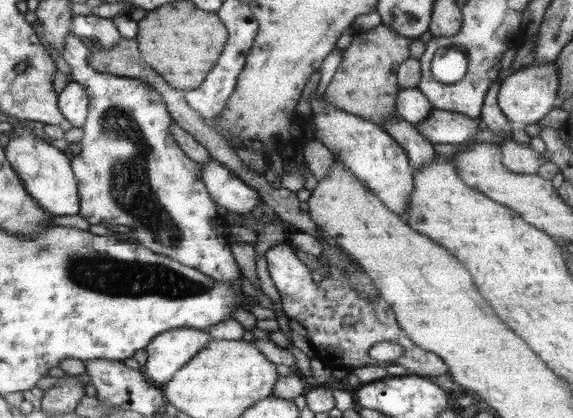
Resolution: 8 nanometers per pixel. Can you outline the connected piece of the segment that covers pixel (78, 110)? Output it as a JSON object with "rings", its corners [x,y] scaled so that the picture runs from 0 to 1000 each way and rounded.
{"rings":[[[119,196],[103,227],[103,254],[110,278],[126,292],[127,304],[143,304],[152,294],[157,268],[157,232],[140,196]]]}

